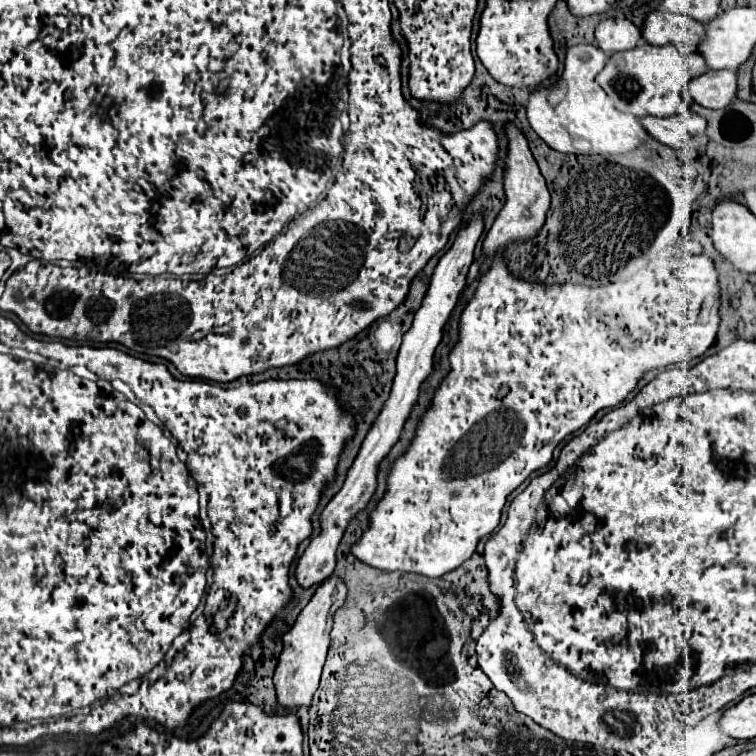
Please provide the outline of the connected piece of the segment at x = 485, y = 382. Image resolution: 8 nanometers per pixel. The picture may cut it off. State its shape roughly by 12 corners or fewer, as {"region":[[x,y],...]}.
{"region":[[712,258],[480,276],[350,554],[440,578],[720,326]]}

